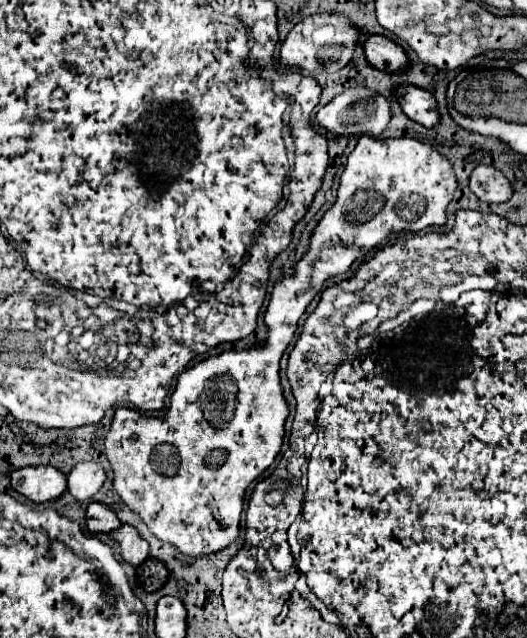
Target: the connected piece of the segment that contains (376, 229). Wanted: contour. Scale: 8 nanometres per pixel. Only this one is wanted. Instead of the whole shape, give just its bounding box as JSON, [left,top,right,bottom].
[105,136,457,556]

